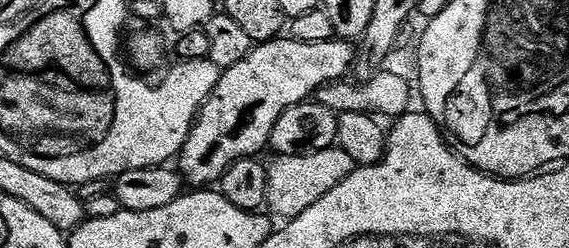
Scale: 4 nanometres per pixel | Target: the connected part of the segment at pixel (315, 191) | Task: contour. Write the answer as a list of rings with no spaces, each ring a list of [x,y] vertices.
[[[340,148],[320,150],[314,154],[278,154],[268,163],[269,200],[268,209],[273,209],[281,220],[292,220],[299,217],[311,204],[323,200],[331,188],[335,188],[350,172],[355,164],[347,152]]]

